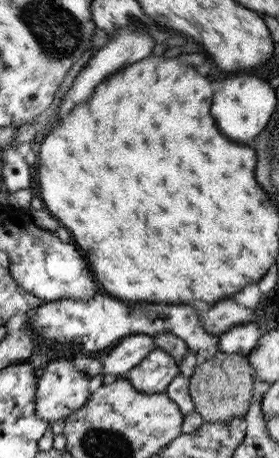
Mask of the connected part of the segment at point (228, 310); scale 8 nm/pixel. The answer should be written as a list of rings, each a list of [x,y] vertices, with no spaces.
[[[220,301],[212,305],[206,312],[202,312],[203,328],[213,336],[226,334],[232,327],[250,323],[254,319],[254,311],[240,307],[236,301]]]

